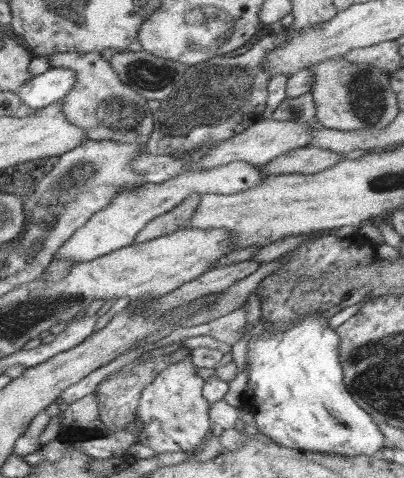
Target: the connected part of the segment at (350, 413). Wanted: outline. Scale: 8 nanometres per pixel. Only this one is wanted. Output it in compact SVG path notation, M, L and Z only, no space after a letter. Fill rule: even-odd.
M308 312L303 318L290 325L286 331L274 331L270 323L266 323L263 318L257 321L255 327L251 331L252 338L248 342L248 364L250 364L250 373L248 376L247 387L242 395L242 404L247 410L251 411L256 421L257 430L264 436L269 436L276 444L281 444L284 448L297 448L298 450L309 450L310 452L329 452L330 454L339 454L340 456L372 456L374 457L379 450L387 446L384 435L379 429L371 416L356 404L353 396L346 390L343 383L343 370L339 357L340 338L336 334L336 330L329 328L329 319L322 318L323 312Z

